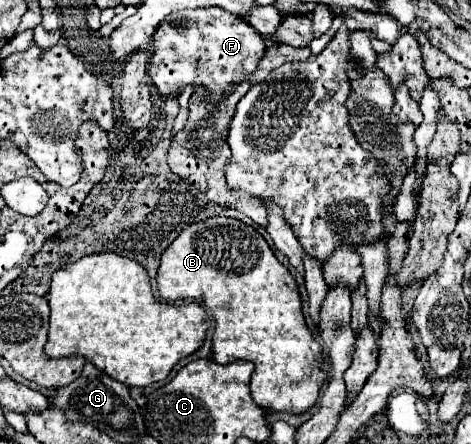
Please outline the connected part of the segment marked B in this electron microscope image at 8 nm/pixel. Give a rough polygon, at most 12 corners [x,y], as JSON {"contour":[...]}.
{"contour":[[213,216],[161,254],[163,300],[203,300],[213,360],[301,414],[327,374],[297,284],[249,224]]}

